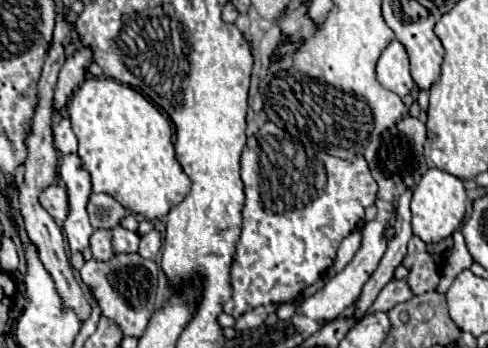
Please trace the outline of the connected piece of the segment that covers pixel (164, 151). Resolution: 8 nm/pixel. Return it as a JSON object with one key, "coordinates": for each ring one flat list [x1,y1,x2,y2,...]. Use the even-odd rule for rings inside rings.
{"coordinates":[[86,79,74,91,66,107,72,129,78,137,78,157,82,159,82,169,92,177,94,193,108,193,130,213,140,213,150,221,166,217,168,211,188,195,188,177,174,157,172,127,168,119,138,91,114,79]]}

